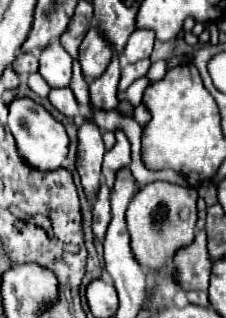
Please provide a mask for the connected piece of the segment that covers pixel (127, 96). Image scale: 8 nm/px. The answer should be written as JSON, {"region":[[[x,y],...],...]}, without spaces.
{"region":[[[142,76],[134,82],[134,86],[130,86],[130,90],[122,92],[122,102],[128,102],[132,106],[132,112],[138,108],[138,104],[142,102],[142,92],[144,88],[150,84],[150,78],[148,76]]]}

